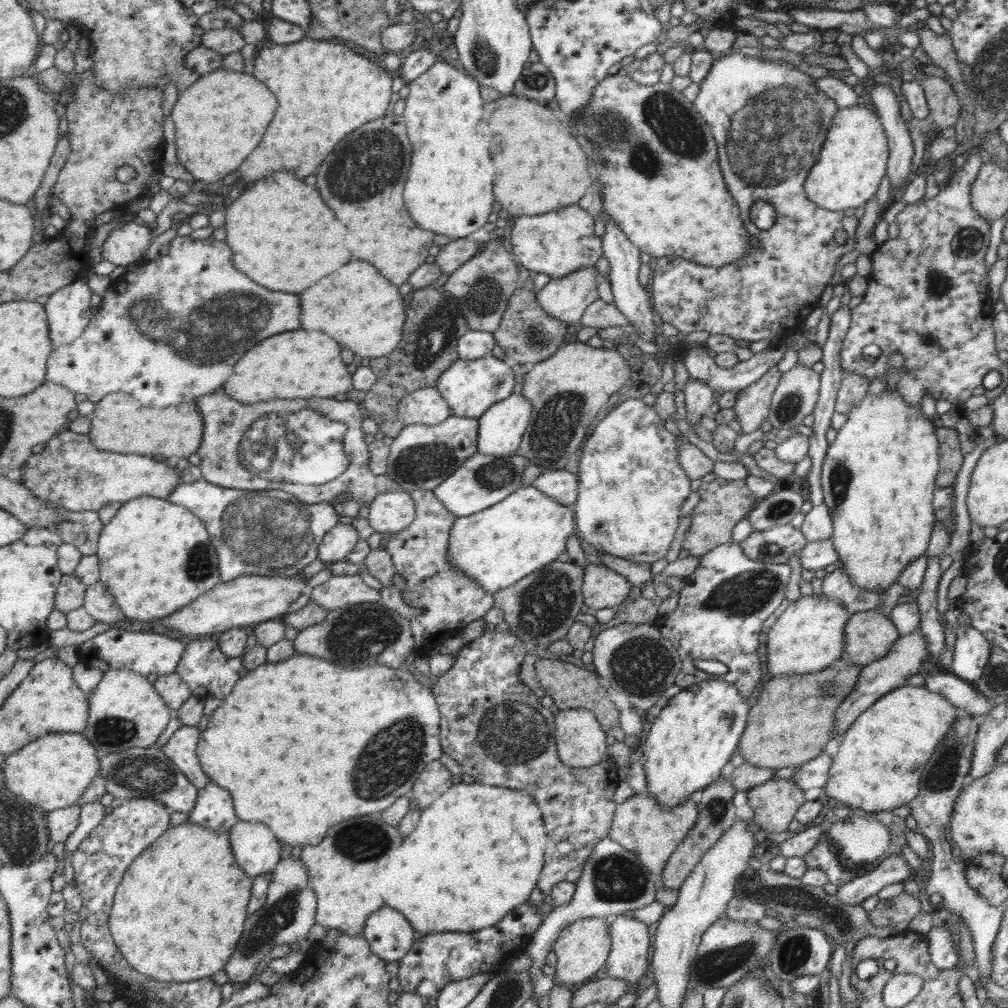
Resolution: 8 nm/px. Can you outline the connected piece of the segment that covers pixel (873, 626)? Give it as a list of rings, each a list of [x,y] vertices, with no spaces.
[[[881,608],[852,615],[846,624],[845,634],[846,647],[841,658],[862,668],[884,658],[901,637]]]

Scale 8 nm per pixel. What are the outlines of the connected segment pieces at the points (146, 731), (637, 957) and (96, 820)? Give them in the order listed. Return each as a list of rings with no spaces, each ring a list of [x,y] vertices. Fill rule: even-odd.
[[[126,668],[104,673],[102,681],[90,694],[88,722],[82,733],[99,755],[120,753],[132,748],[154,747],[174,712],[164,703],[162,696],[146,677]]]
[[[630,913],[613,918],[609,926],[611,951],[601,974],[624,979],[630,988],[636,987],[646,975],[650,960],[649,926]]]
[[[100,800],[82,803],[80,808],[80,824],[76,826],[76,830],[64,842],[64,858],[68,855],[70,856],[70,852],[76,851],[78,845],[100,824],[105,816],[104,809],[105,807],[100,803]]]

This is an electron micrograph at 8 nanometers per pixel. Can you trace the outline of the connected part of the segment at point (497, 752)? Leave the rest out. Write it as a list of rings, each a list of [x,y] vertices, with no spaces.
[[[485,631],[480,638],[459,651],[454,664],[435,681],[431,691],[440,709],[440,742],[443,752],[458,762],[463,772],[475,778],[476,782],[526,791],[534,797],[534,803],[542,810],[549,838],[538,886],[528,898],[530,905],[540,909],[544,898],[551,894],[556,883],[563,880],[573,883],[578,881],[586,859],[592,855],[596,844],[608,837],[616,810],[614,794],[621,780],[618,767],[606,758],[589,768],[570,768],[561,762],[554,737],[555,715],[520,680],[520,666],[531,648],[532,645],[525,644],[508,631]]]

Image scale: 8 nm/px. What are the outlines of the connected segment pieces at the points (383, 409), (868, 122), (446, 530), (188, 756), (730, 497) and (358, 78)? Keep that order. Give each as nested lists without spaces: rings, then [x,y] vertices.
[[[428,286],[412,290],[403,296],[403,301],[406,322],[402,340],[390,354],[369,360],[369,367],[376,375],[376,382],[364,398],[366,416],[374,420],[386,436],[392,438],[396,438],[405,426],[397,416],[397,402],[414,390],[436,386],[438,377],[458,359],[458,339],[469,331],[464,315],[459,312],[456,299],[444,296],[441,287]]]
[[[864,105],[838,108],[819,160],[806,180],[804,190],[807,198],[828,211],[858,209],[876,197],[882,178],[887,176],[888,160],[888,142],[876,112]]]
[[[416,489],[409,493],[414,499],[414,520],[397,533],[391,533],[386,542],[397,573],[406,580],[401,596],[408,606],[420,610],[420,615],[409,621],[415,650],[430,644],[442,644],[462,632],[465,627],[484,617],[494,607],[494,595],[482,585],[458,571],[448,559],[450,530],[457,516],[444,507],[434,491]]]
[[[182,725],[173,733],[161,751],[194,786],[200,789],[211,782],[198,759],[198,740],[200,732],[195,726]]]
[[[712,472],[702,477],[701,481],[697,489],[700,501],[690,515],[692,520],[684,534],[682,546],[682,549],[688,550],[694,557],[704,556],[715,546],[732,541],[734,526],[744,519],[760,500],[748,489],[745,480],[726,480]]]
[[[305,37],[290,44],[272,44],[261,48],[253,62],[253,75],[274,92],[274,96],[278,98],[278,110],[258,148],[238,168],[238,172],[242,172],[240,178],[244,182],[268,178],[274,174],[274,170],[294,170],[298,178],[316,174],[320,162],[324,162],[324,158],[346,134],[354,132],[356,128],[360,128],[370,120],[386,115],[392,98],[390,90],[395,74],[378,66],[367,57],[354,53],[344,45],[328,43],[324,39]]]

